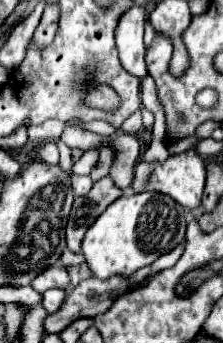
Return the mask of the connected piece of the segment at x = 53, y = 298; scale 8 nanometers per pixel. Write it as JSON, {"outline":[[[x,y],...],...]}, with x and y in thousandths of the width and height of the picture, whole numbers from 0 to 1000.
{"outline":[[[256,840],[211,845],[211,851],[193,857],[193,898],[202,898],[211,910],[247,910],[247,898],[265,898],[265,880],[283,880],[283,863],[291,863],[283,845],[256,845]]]}

